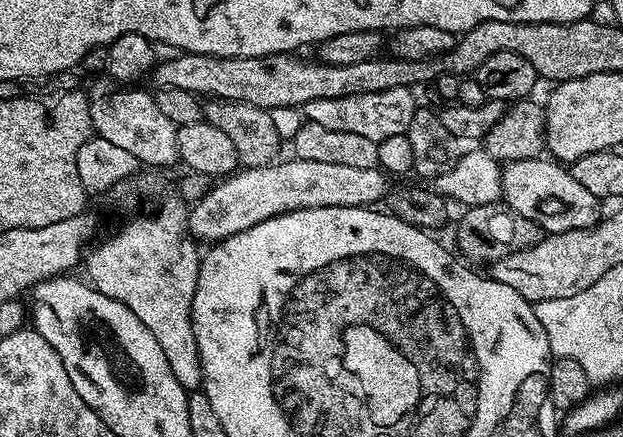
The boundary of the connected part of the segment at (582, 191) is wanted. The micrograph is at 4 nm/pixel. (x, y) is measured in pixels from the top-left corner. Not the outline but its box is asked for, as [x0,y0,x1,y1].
[501,155,599,234]

